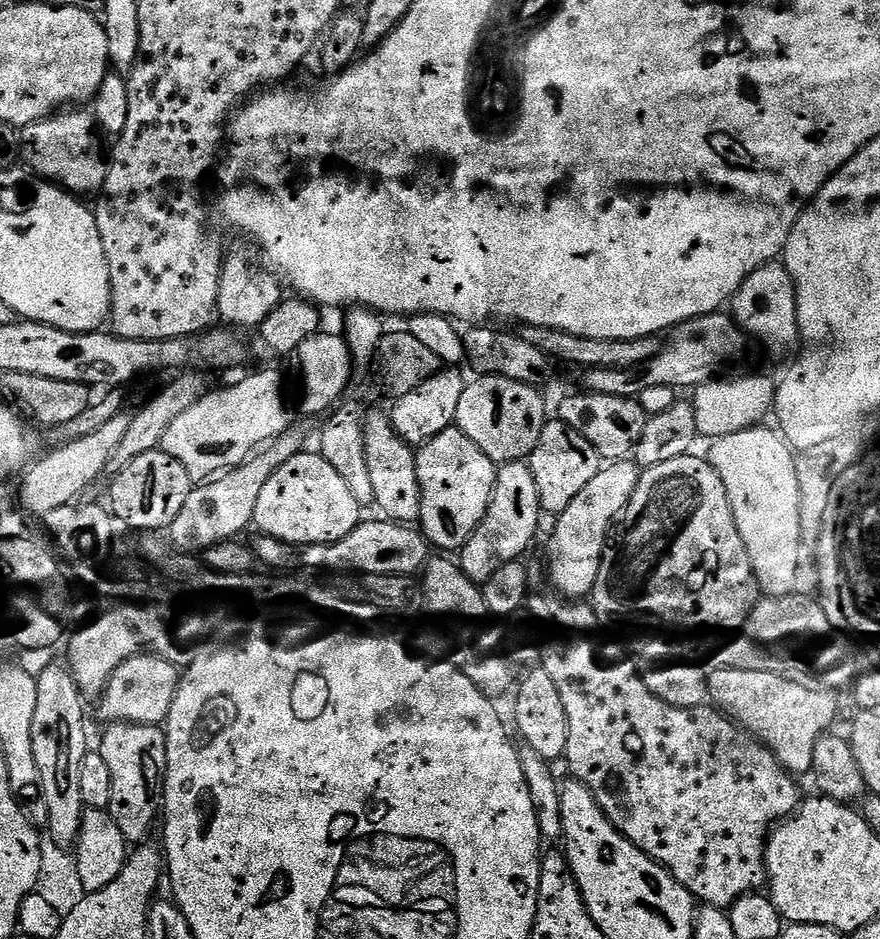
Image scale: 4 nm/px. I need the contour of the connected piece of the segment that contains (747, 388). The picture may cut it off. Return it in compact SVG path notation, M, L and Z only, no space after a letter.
M740 376L737 380L717 378L695 389L690 403L694 409L696 431L701 437L715 438L726 434L738 434L738 430L755 428L769 419L776 403L777 381L768 376Z

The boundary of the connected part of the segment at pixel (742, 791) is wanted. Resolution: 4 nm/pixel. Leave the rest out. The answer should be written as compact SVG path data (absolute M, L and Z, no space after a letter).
M533 591L528 597L526 608L534 617L539 631L542 633L542 652L544 648L542 667L546 670L546 674L550 674L550 679L558 689L558 694L562 698L562 707L566 710L566 722L570 722L566 761L568 760L568 768L572 771L571 779L584 784L606 814L608 821L627 840L634 842L634 846L638 846L638 850L646 853L651 860L658 861L701 905L728 910L731 909L734 901L763 889L768 879L768 863L764 860L768 837L773 829L793 815L802 803L800 788L796 785L797 777L793 773L787 772L777 762L776 755L769 748L749 736L743 728L733 724L715 707L675 708L654 698L654 694L650 694L650 690L646 690L644 677L638 668L636 672L635 662L637 663L637 661L619 643L613 642L611 639L603 640L599 636L601 633L598 631L596 611L592 608L591 603L577 602L575 599L565 598L555 591L547 591Z

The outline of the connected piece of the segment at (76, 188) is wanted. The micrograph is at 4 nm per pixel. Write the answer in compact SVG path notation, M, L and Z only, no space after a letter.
M60 110L45 120L23 125L19 129L20 150L23 163L37 176L41 176L43 180L49 180L52 184L58 185L59 188L71 192L77 197L92 198L100 193L106 182L108 160L106 159L106 148L100 145L102 132L96 123L95 115L88 110L80 111L84 110Z

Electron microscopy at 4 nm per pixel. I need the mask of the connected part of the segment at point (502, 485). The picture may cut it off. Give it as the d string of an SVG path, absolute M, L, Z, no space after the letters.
M527 463L503 465L496 473L494 494L486 510L486 518L470 534L470 538L458 552L460 569L478 585L483 585L506 562L521 559L524 551L536 540L540 528L542 509L538 498L538 486L534 486L534 474Z

